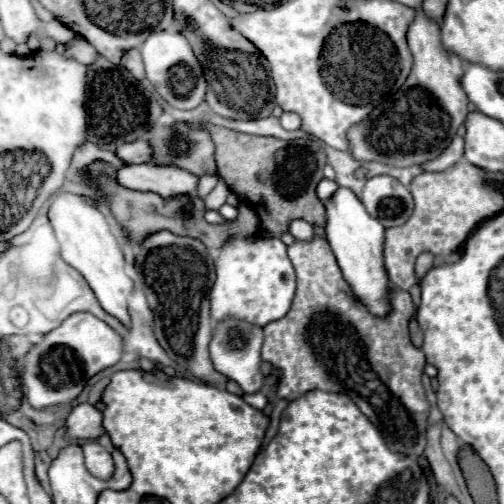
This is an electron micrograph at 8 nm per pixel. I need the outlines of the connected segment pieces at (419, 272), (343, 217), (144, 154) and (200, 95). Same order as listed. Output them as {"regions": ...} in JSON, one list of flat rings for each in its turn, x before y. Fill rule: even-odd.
{"regions":[[[422,253,422,257,418,257,418,261,416,261,416,277,418,279,422,279,424,273,432,267,432,261,434,261,432,253]],[[346,187,338,191,324,203,326,207,326,239,332,253,342,269,344,279,350,283,354,295,370,309,374,315,388,313,388,277,382,263,384,251,384,227,380,221,368,215,362,201]],[[132,141,132,143,124,143,124,145,116,147,116,155,118,155,118,159,122,159,128,165,146,163,148,157,152,157,152,149,148,149,146,141]],[[152,31,148,39,142,43,140,51,142,51,144,67,146,67,146,77,164,101,168,101,176,109,194,109,204,101,208,85,206,85,200,61,196,59,192,45,182,33]]]}

